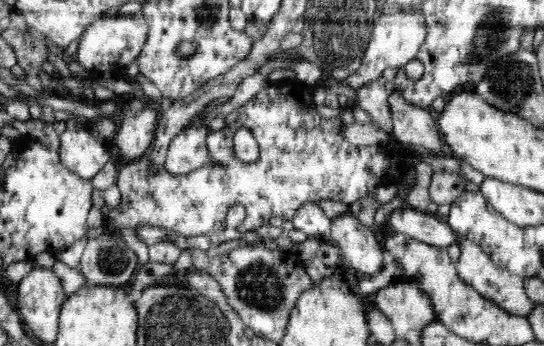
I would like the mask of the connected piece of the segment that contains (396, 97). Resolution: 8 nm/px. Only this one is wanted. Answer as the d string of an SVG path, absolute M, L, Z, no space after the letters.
M400 90L389 95L388 103L393 123L393 140L405 145L418 145L430 152L442 152L438 155L450 155L444 140L436 133L436 120L430 109L416 107L404 98Z

